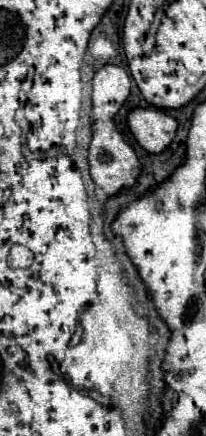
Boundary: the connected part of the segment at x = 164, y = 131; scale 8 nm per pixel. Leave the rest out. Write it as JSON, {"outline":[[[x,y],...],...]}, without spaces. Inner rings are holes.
{"outline":[[[152,107],[132,109],[126,123],[136,141],[150,153],[162,153],[172,143],[178,127],[174,117]]]}

